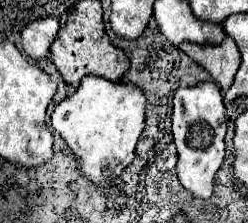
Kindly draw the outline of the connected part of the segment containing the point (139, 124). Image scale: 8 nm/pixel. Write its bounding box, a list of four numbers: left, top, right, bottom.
[51,76,145,188]

